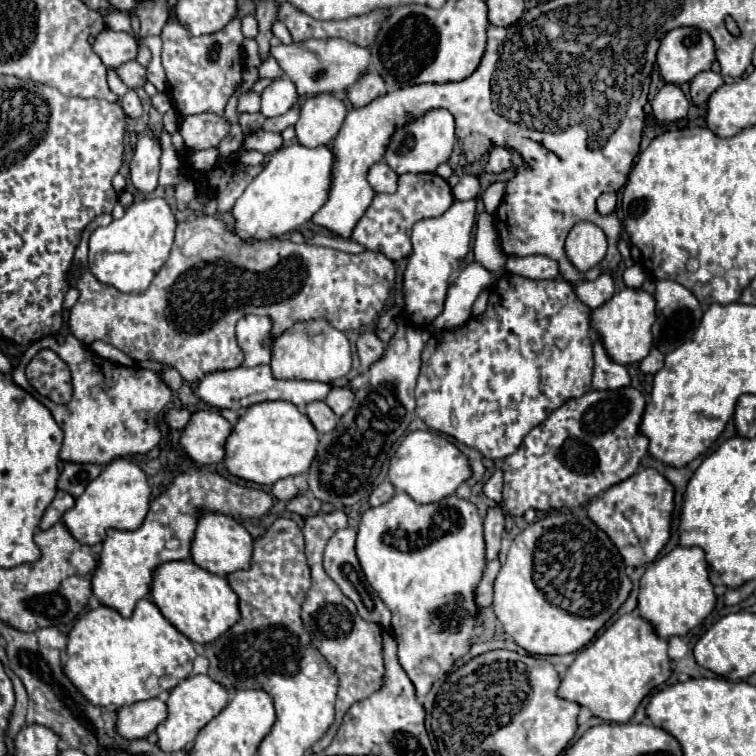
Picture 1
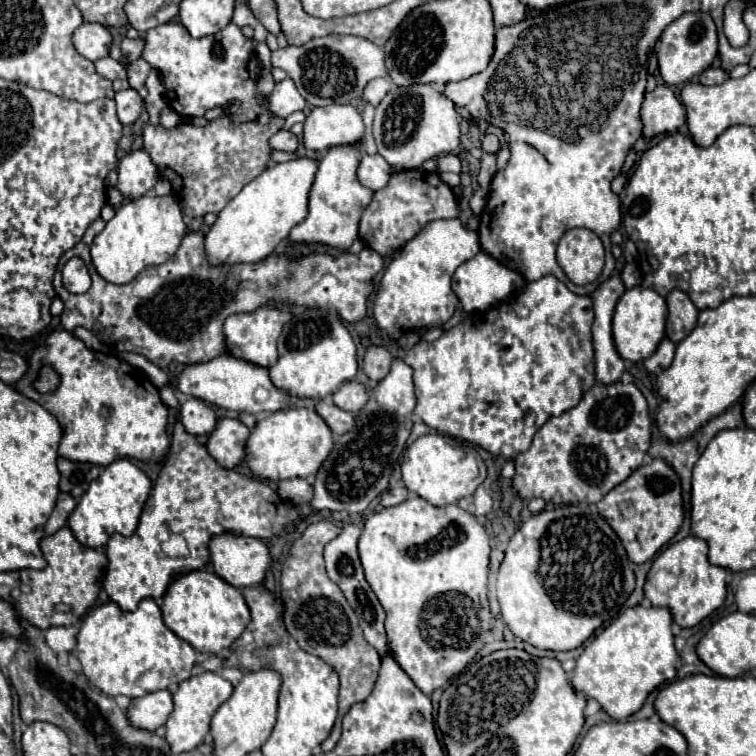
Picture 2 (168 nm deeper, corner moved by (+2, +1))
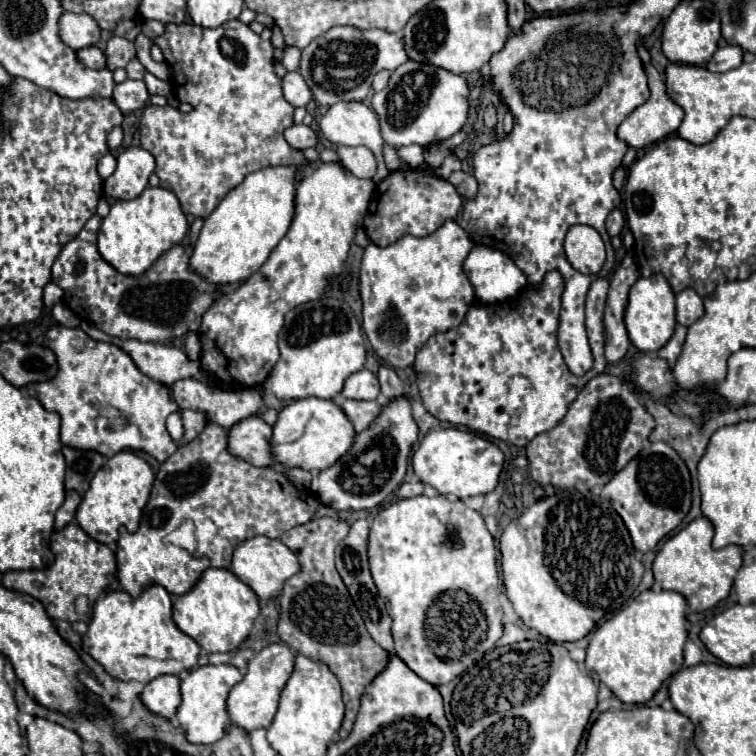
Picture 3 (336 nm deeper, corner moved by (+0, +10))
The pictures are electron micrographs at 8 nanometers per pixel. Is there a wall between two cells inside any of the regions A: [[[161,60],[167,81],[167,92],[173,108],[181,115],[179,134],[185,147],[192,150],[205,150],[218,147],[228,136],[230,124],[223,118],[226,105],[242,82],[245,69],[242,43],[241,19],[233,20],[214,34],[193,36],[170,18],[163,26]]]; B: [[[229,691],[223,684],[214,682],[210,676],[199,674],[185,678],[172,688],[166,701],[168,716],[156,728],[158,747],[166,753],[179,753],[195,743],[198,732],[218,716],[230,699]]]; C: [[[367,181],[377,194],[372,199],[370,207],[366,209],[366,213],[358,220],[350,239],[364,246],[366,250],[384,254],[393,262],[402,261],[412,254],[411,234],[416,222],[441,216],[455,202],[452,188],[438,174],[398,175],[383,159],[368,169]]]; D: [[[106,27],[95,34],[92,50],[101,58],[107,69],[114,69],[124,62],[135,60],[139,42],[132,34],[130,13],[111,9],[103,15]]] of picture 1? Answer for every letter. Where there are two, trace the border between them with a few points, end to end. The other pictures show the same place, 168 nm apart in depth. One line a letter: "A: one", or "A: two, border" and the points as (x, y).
A: two, border (222, 116), (215, 113), (202, 112), (181, 117)
B: one
C: two, border (399, 175), (396, 188), (392, 193), (377, 193)
D: two, border (106, 27), (116, 31), (126, 31), (131, 34)

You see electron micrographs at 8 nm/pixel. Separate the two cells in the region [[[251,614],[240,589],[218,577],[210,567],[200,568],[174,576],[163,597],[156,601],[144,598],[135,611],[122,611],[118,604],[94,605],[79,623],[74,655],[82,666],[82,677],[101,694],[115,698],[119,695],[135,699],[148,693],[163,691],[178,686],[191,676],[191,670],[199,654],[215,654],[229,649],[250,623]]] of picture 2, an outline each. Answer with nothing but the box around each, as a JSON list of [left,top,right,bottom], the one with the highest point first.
[[159,567,251,654],[74,598,198,699]]

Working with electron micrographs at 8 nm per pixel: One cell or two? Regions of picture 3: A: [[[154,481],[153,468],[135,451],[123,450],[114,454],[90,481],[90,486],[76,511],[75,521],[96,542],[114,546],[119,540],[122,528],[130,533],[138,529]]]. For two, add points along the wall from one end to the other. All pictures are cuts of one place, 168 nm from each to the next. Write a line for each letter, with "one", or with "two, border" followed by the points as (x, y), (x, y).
A: one

